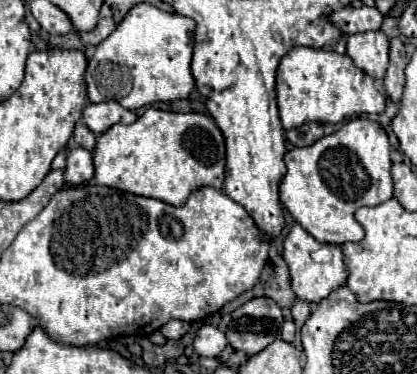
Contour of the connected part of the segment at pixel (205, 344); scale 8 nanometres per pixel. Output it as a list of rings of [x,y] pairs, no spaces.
[[[203,323],[195,331],[193,349],[195,349],[197,355],[201,355],[201,357],[217,357],[225,347],[227,347],[227,339],[217,327],[213,327],[209,323]]]

